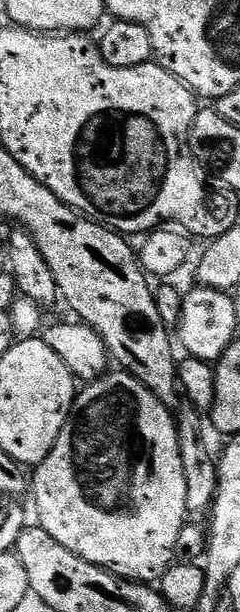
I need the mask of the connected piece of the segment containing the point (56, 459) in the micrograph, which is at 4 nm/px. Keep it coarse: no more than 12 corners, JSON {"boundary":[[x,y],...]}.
{"boundary":[[140,380],[77,391],[32,474],[68,552],[157,583],[188,525],[178,423]]}

